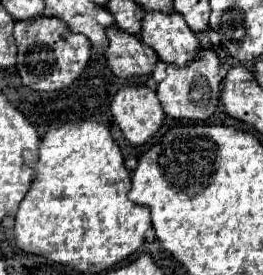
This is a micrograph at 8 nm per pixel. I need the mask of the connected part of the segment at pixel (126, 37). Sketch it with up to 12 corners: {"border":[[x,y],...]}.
{"border":[[107,30],[107,64],[117,78],[151,76],[157,54],[137,36]]}

